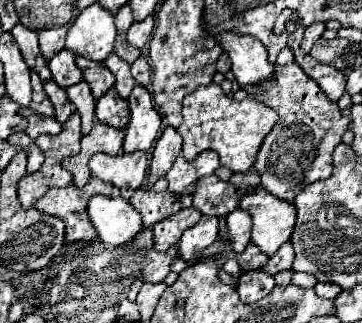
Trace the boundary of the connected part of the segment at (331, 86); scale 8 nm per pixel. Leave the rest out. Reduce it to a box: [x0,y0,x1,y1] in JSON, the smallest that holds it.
[287,19,345,101]

